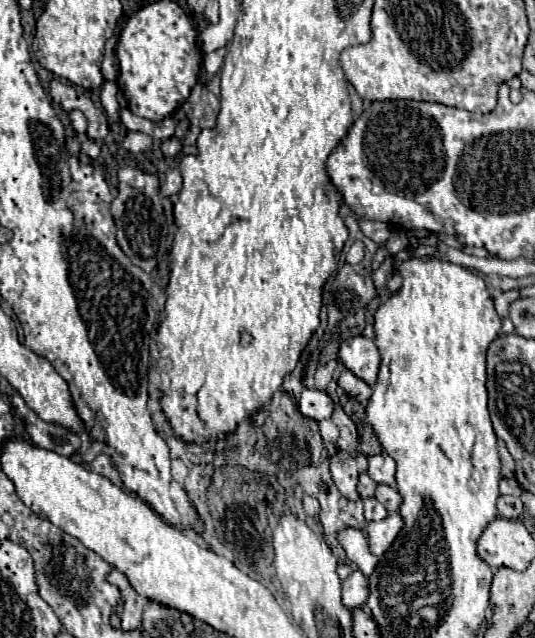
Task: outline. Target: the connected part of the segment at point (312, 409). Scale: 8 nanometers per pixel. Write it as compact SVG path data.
M305 388L299 396L299 410L303 416L313 418L313 420L323 420L331 418L333 412L333 400L329 398L327 392L317 390L317 388Z

